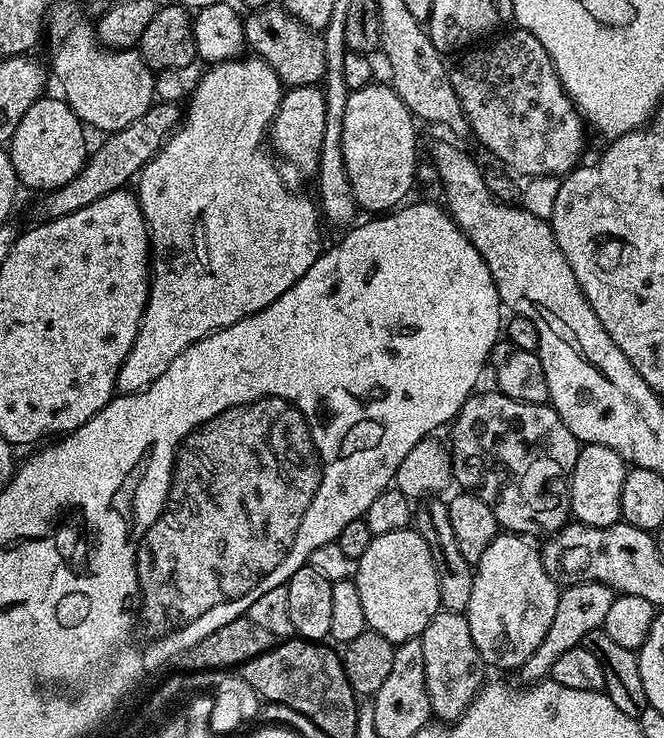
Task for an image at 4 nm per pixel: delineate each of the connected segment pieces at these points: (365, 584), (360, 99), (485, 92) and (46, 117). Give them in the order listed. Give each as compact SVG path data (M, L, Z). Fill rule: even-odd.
M411 527L394 530L394 534L373 536L370 546L366 546L366 554L355 561L354 579L369 629L382 634L391 644L417 639L441 611L438 574L434 570L434 558L430 558L430 546Z
M373 82L365 88L349 91L346 118L342 118L342 158L346 162L346 174L356 203L368 214L384 214L395 209L411 190L416 180L416 127L418 124L412 111L387 83Z
M517 27L515 31L505 31L500 34L505 36L497 35L461 55L465 56L457 62L456 68L454 64L450 72L454 94L458 94L458 102L462 102L471 135L476 135L481 146L486 151L493 152L505 169L521 177L524 175L524 178L560 178L581 163L586 121L566 94L564 83L554 70L554 62L546 46L542 46L542 42L538 42L538 38L534 38L534 34L524 28Z
M45 94L26 110L18 130L14 130L6 151L11 158L21 185L37 188L40 194L47 194L70 182L84 168L84 161L90 155L90 144L84 137L86 125L77 118L72 107L59 95Z

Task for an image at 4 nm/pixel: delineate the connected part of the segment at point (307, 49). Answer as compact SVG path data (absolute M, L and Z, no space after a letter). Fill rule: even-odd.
M269 6L249 11L243 17L244 39L255 55L265 60L278 74L281 85L288 88L319 85L326 74L326 46L319 31L298 22L282 6Z

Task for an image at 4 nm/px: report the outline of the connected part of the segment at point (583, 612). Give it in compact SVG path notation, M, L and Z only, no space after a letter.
M582 582L581 584L569 584L561 591L558 598L558 610L554 614L554 622L550 622L550 630L546 630L546 638L542 638L542 646L526 658L526 662L518 669L518 676L524 682L539 682L551 677L554 662L566 650L583 645L586 634L603 629L608 622L610 606L614 599L612 589L598 582Z

